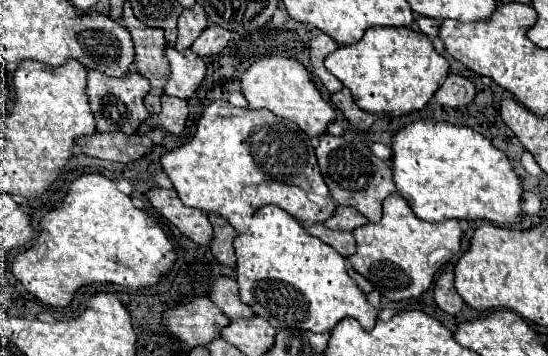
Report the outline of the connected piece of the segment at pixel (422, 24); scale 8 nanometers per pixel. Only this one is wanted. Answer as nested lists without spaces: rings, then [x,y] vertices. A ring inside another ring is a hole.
[[[417,16],[417,18],[413,20],[411,28],[413,28],[413,30],[421,30],[421,32],[425,32],[429,38],[435,38],[435,36],[437,36],[437,30],[439,30],[439,24],[441,24],[441,20],[437,20],[437,18]]]

